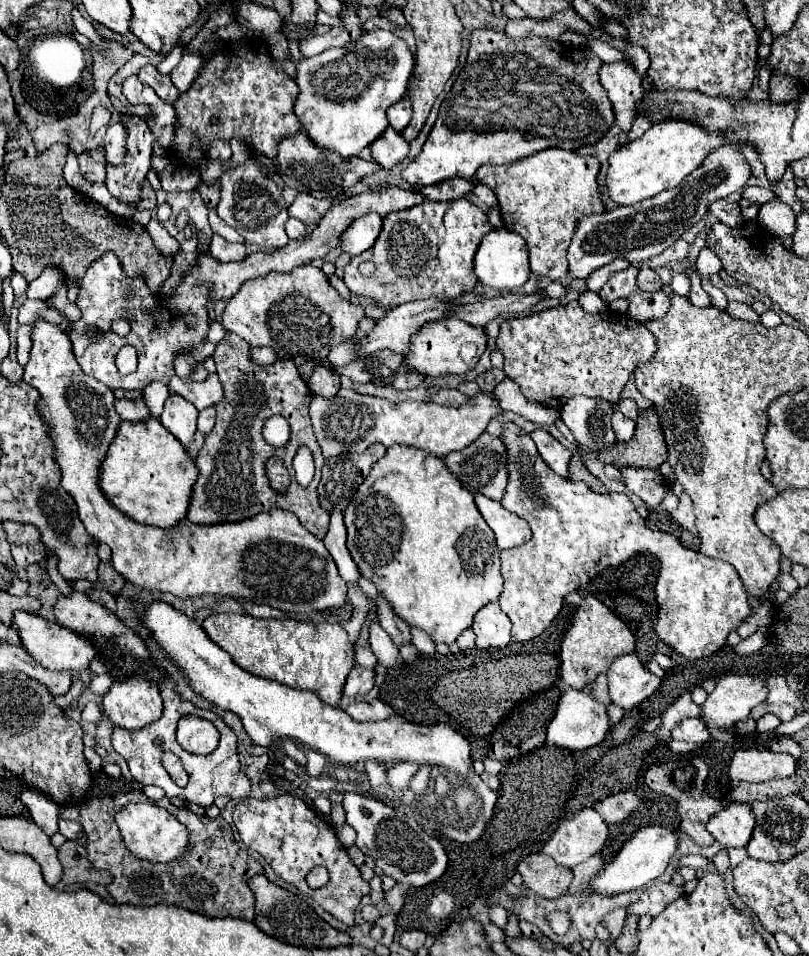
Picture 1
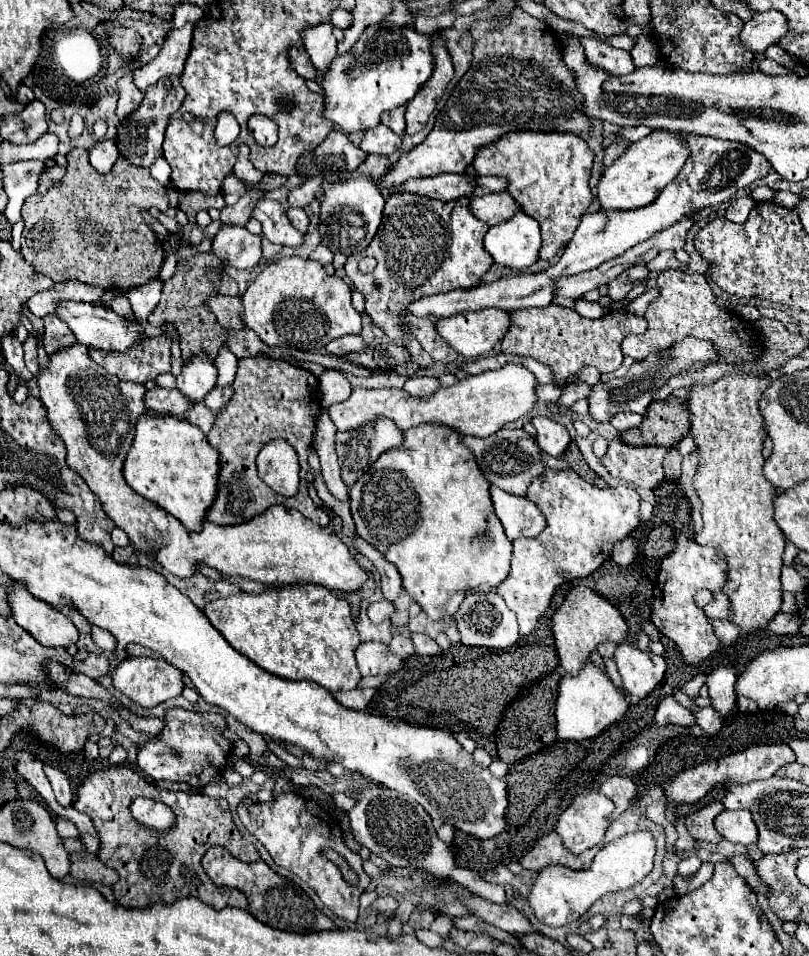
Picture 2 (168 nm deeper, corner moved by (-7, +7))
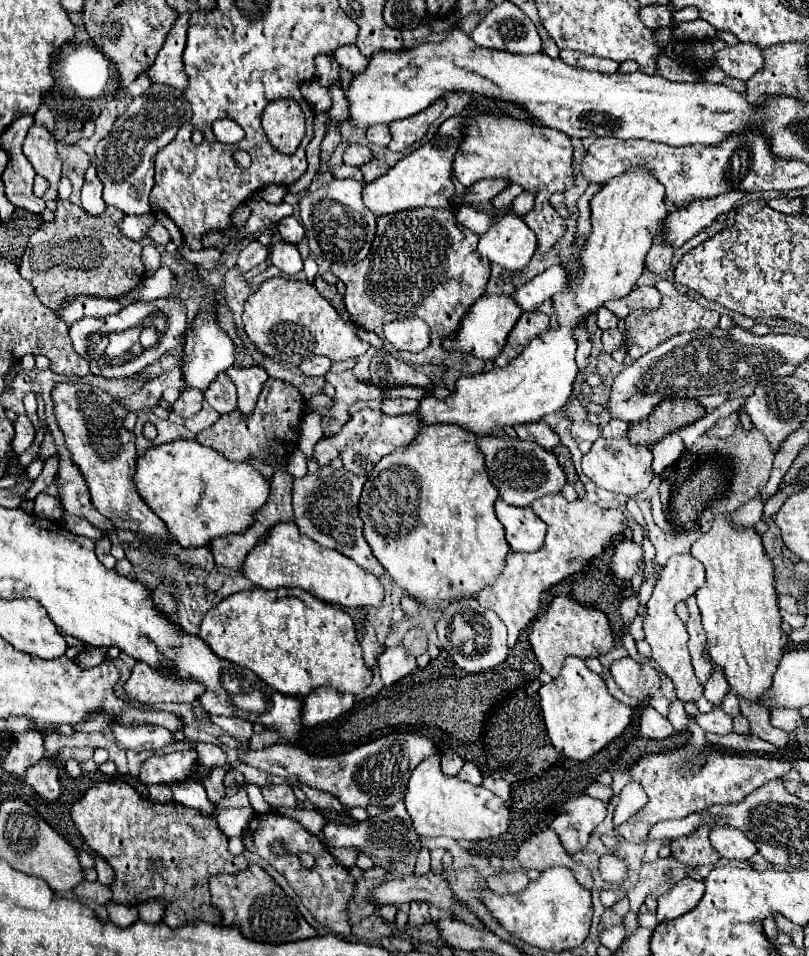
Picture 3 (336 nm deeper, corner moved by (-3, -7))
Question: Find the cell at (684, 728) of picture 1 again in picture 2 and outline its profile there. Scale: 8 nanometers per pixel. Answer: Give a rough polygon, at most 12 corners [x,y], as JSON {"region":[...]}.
{"region":[[666,696],[654,720],[660,726],[692,726],[694,716]]}

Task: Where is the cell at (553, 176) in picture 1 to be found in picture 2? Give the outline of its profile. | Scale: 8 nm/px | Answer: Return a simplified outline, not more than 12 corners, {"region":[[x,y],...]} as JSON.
{"region":[[518,130],[478,148],[554,258],[592,202],[576,134]]}

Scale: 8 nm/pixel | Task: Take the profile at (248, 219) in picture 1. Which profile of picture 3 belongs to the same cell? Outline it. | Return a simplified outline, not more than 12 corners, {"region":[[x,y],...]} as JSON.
{"region":[[278,242],[270,246],[270,260],[286,274],[302,270],[296,246]]}

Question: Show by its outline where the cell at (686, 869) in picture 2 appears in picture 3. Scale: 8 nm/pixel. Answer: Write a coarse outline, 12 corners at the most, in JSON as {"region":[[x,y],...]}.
{"region":[[686,876],[658,898],[658,920],[690,912],[704,884]]}

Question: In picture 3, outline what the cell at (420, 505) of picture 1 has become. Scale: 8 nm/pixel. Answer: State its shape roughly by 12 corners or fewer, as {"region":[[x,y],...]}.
{"region":[[424,426],[360,496],[364,538],[436,612],[510,546],[476,436]]}

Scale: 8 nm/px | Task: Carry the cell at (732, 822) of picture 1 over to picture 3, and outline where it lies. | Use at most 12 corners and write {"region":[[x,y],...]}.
{"region":[[712,826],[712,848],[726,860],[756,854],[734,826]]}

